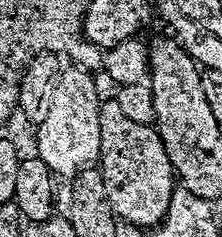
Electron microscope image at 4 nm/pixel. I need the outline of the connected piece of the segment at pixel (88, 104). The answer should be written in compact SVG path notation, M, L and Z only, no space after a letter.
M77 66L63 67L48 115L36 126L36 156L48 165L58 178L72 178L80 170L91 167L100 157L100 95L89 71Z

